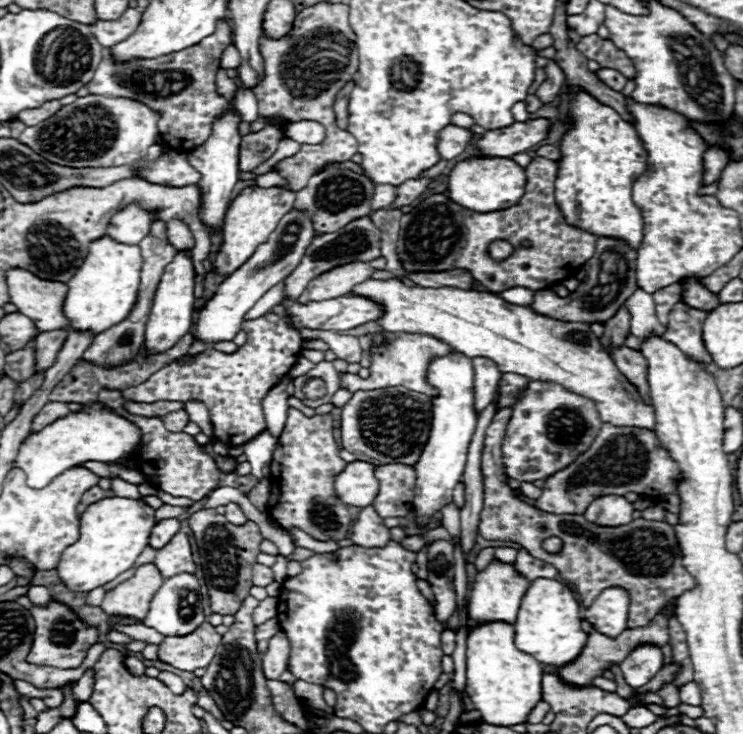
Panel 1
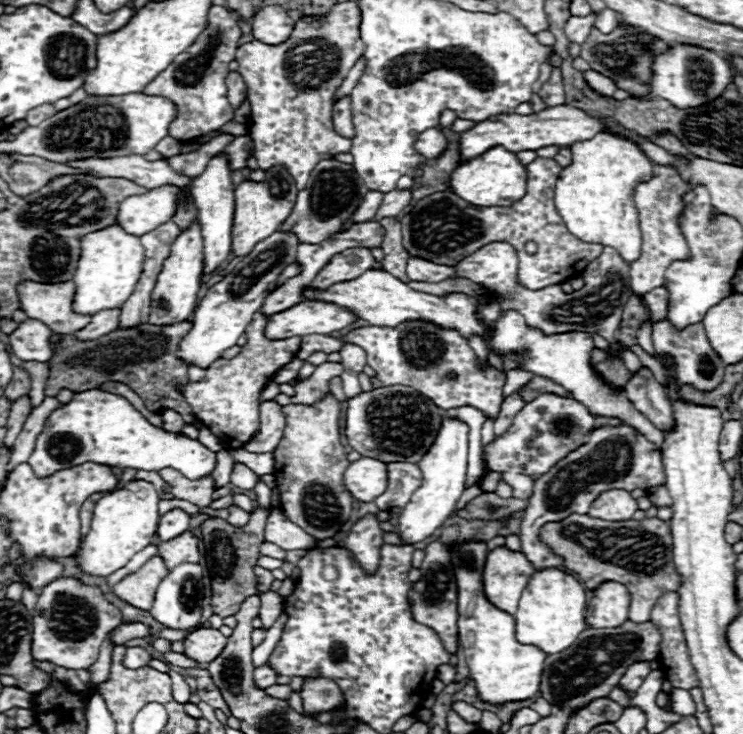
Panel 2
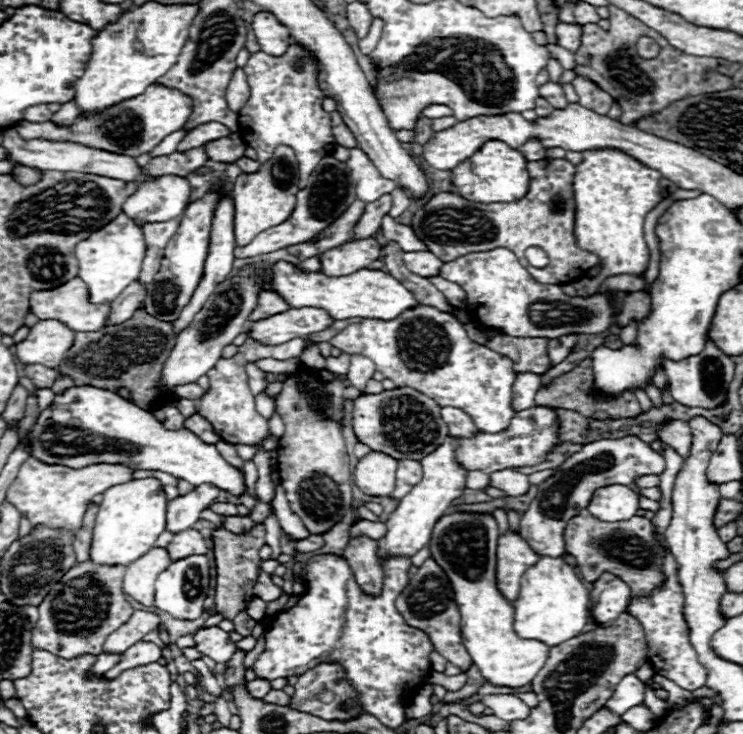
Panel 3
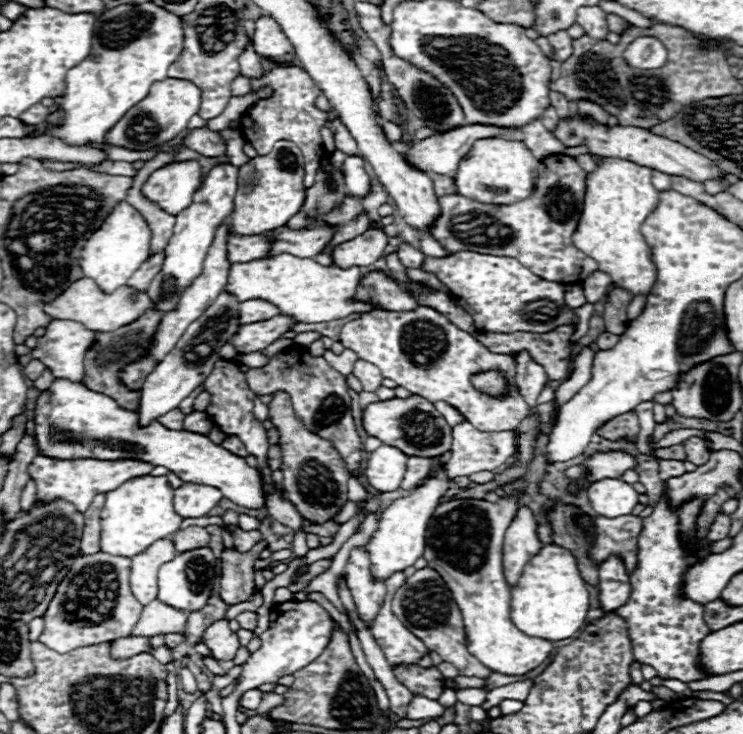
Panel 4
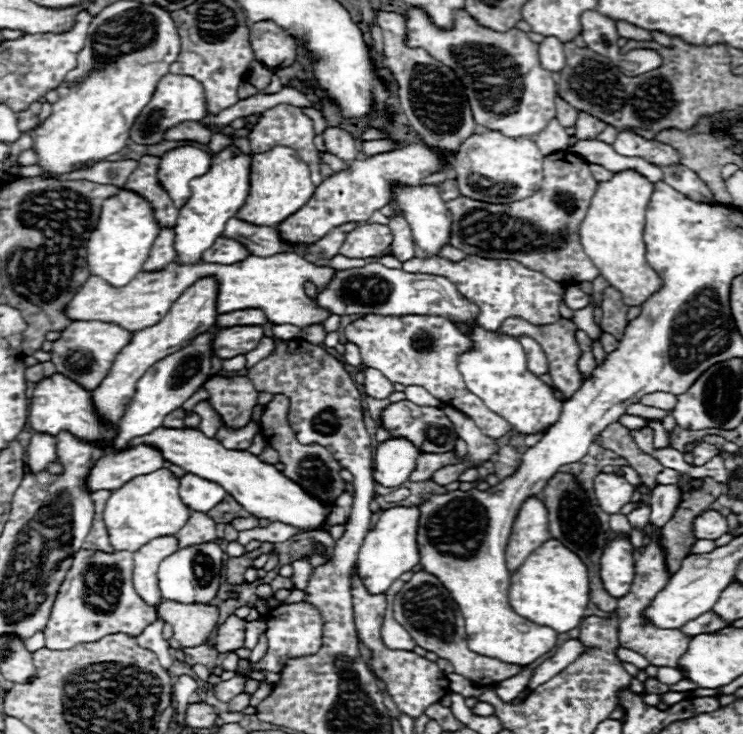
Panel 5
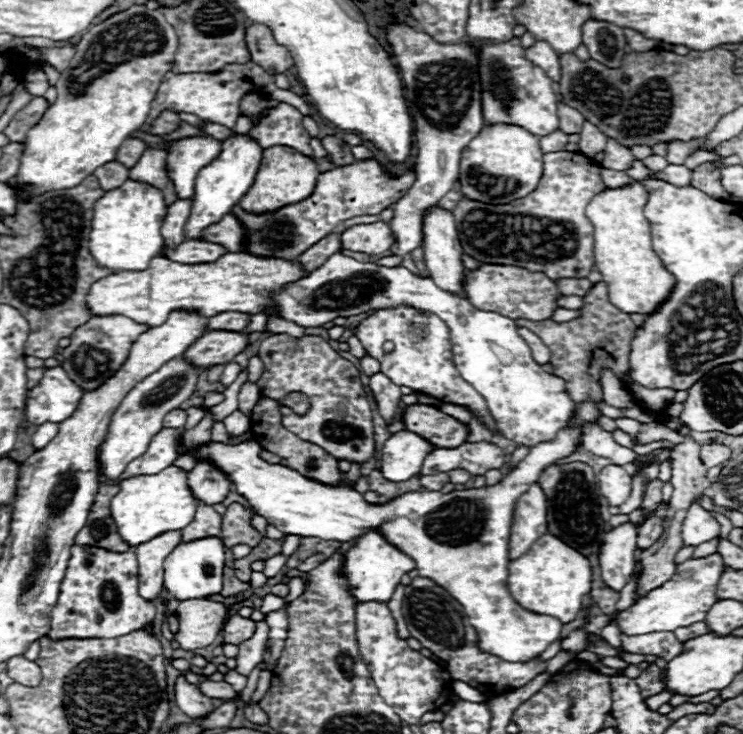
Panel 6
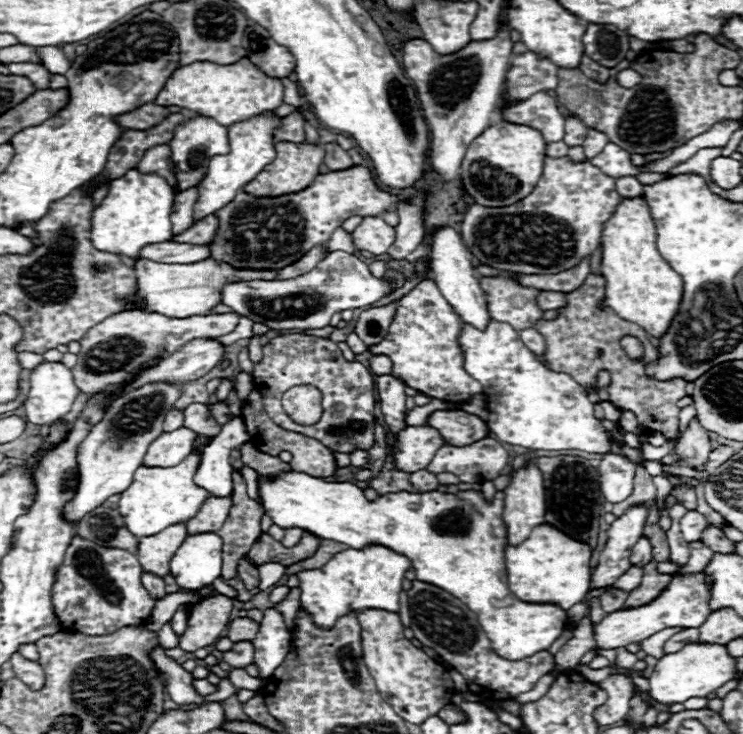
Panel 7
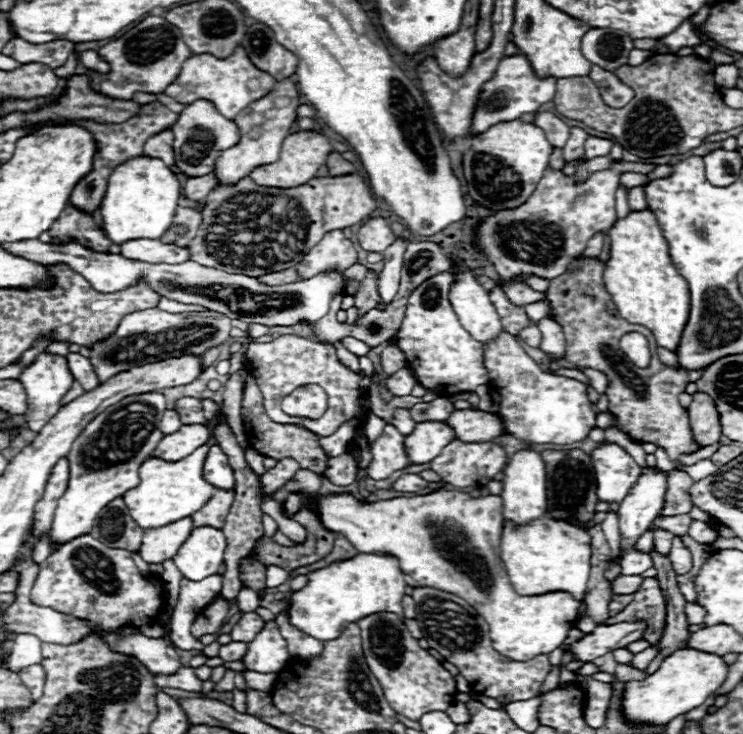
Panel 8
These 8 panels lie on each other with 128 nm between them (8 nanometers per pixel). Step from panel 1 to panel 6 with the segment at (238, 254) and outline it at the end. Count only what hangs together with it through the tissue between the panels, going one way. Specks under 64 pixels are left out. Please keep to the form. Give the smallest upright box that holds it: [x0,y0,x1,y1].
[242,148,318,214]

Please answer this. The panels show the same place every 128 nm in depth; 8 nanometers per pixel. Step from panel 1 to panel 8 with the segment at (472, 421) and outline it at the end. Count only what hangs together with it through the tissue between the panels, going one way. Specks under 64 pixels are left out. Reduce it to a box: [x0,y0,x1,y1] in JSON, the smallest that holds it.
[290,554,406,640]

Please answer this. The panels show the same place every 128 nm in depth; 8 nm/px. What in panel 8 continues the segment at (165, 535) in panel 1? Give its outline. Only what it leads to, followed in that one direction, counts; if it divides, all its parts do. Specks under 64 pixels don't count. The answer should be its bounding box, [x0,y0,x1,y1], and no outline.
[204,444,234,490]

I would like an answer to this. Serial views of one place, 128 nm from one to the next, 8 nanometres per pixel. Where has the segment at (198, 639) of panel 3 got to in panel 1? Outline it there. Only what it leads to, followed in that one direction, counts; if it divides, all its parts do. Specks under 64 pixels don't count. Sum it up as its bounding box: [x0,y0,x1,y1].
[158,622,222,672]

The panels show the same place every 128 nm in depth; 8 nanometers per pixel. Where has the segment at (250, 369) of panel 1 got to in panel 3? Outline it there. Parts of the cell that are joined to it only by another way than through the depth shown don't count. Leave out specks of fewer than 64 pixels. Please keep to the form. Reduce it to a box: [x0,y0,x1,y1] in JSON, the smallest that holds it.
[194,334,304,444]

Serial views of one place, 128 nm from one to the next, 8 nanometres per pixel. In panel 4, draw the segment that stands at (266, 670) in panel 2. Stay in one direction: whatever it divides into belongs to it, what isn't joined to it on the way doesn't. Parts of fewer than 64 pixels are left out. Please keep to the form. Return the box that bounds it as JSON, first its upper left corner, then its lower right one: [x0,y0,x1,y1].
[240,688,262,710]

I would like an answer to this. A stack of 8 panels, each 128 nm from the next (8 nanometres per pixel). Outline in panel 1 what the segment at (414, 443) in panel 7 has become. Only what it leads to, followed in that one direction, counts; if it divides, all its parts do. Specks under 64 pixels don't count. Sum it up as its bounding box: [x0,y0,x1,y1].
[334,462,378,506]

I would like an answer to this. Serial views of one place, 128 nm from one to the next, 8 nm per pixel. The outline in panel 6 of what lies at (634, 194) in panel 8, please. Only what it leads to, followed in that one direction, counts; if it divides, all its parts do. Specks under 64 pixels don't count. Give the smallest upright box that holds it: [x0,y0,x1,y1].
[600,168,634,188]

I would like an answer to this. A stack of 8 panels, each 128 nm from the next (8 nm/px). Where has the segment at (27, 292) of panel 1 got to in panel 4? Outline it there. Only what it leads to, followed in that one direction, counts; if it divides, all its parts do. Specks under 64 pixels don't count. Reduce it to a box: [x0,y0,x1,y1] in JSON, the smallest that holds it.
[44,278,152,332]

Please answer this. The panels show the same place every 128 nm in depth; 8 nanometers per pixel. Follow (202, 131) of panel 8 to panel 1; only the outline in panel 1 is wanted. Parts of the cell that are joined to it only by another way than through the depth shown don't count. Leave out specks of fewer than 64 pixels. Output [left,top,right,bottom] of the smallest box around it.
[106,206,152,246]

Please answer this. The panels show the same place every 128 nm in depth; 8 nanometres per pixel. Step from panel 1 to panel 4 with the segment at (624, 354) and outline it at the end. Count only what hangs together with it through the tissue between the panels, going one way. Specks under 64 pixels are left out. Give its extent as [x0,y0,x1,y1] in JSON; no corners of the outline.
[682,436,710,466]

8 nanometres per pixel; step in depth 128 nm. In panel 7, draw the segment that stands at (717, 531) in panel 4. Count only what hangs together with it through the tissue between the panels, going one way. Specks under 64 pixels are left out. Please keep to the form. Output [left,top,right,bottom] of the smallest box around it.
[680,510,710,542]

